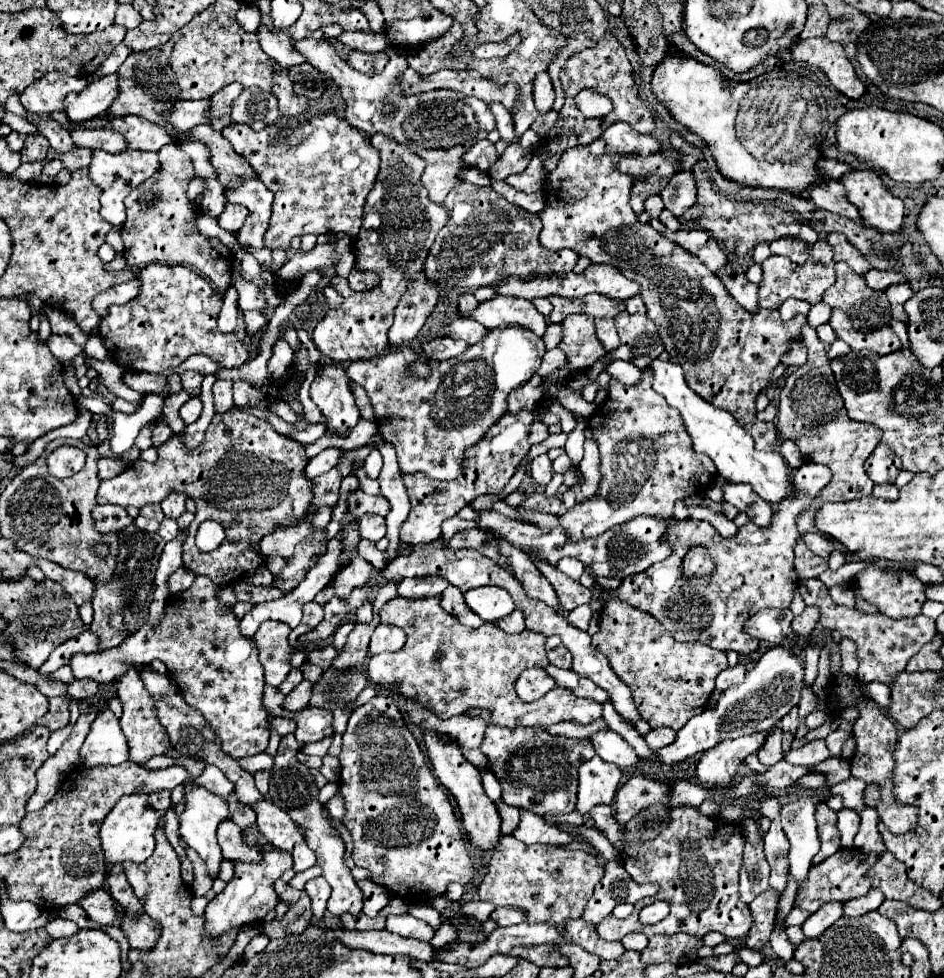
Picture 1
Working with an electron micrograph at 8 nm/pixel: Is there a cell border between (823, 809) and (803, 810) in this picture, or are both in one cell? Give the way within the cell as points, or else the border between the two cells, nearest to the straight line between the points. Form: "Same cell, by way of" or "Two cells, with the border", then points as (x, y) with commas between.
Two cells, with the border (813, 864), (814, 857), (820, 852), (821, 847), (821, 841), (817, 832), (817, 823), (815, 820), (815, 810), (818, 806), (818, 803), (823, 802)

